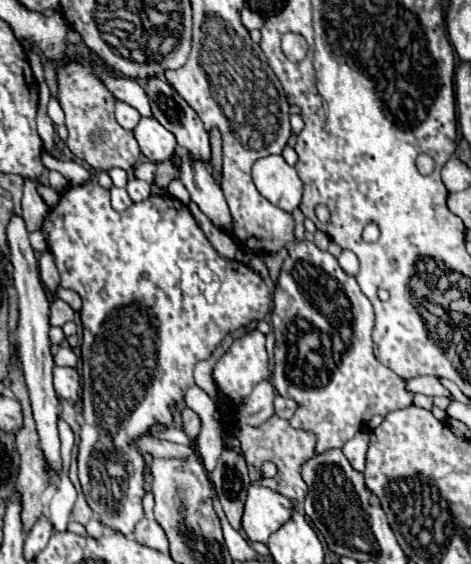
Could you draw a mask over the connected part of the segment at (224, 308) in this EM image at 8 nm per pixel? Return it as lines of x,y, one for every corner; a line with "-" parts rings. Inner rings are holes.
91,174
91,178
85,182
85,184
71,184
67,186
63,192
59,192
59,204
55,208
49,210
49,214
45,216
43,220
43,226
41,226
43,234
47,234
47,244
49,244
49,252
53,254
55,258
55,264
57,264
57,270
61,274
61,286
63,288
69,288
69,290
75,290
81,300
83,300
83,308
81,308
81,322
83,322
83,342
81,342
81,358
83,358
83,418
85,418
85,426
81,426
81,442
79,442
79,480
81,480
81,488
83,488
83,494
87,498
87,504
91,506
91,510
99,516
101,524
111,528
111,530
117,530
117,532
123,532
125,536
131,536
133,534
133,528
135,524
143,518
143,506
141,506
141,498
145,494
143,490
143,468
145,468
145,462
143,462
143,456
131,446
131,440
135,436
141,436
149,430
151,424
155,422
161,422
161,424
169,424
173,420
171,416
171,406
181,402
183,400
183,394
189,386
193,386
193,366
199,362
199,360
205,360
211,356
211,352
215,350
215,346
233,330
237,330
239,326
247,326
251,320
263,320
269,310
271,310
271,294
269,294
269,288
267,284
263,282
263,278
251,270
249,266
241,264
241,262
235,262
235,260
227,260
227,258
221,258
213,246
209,244
209,240
205,238
205,234
201,232
201,228
197,226
195,218
191,216
189,208
185,204
179,204
179,200
175,198
159,198
159,196
149,196
145,202
139,202
139,204
133,204
129,206
129,212
117,212
113,210
111,206
111,200
109,200
109,190
105,190
99,182
97,182
97,174
-
181,260
193,260
193,262
201,262
205,264
217,278
219,278
219,288
213,296
213,300
205,298
203,294
197,294
197,296
189,296
181,290
181,268
179,268
179,262

